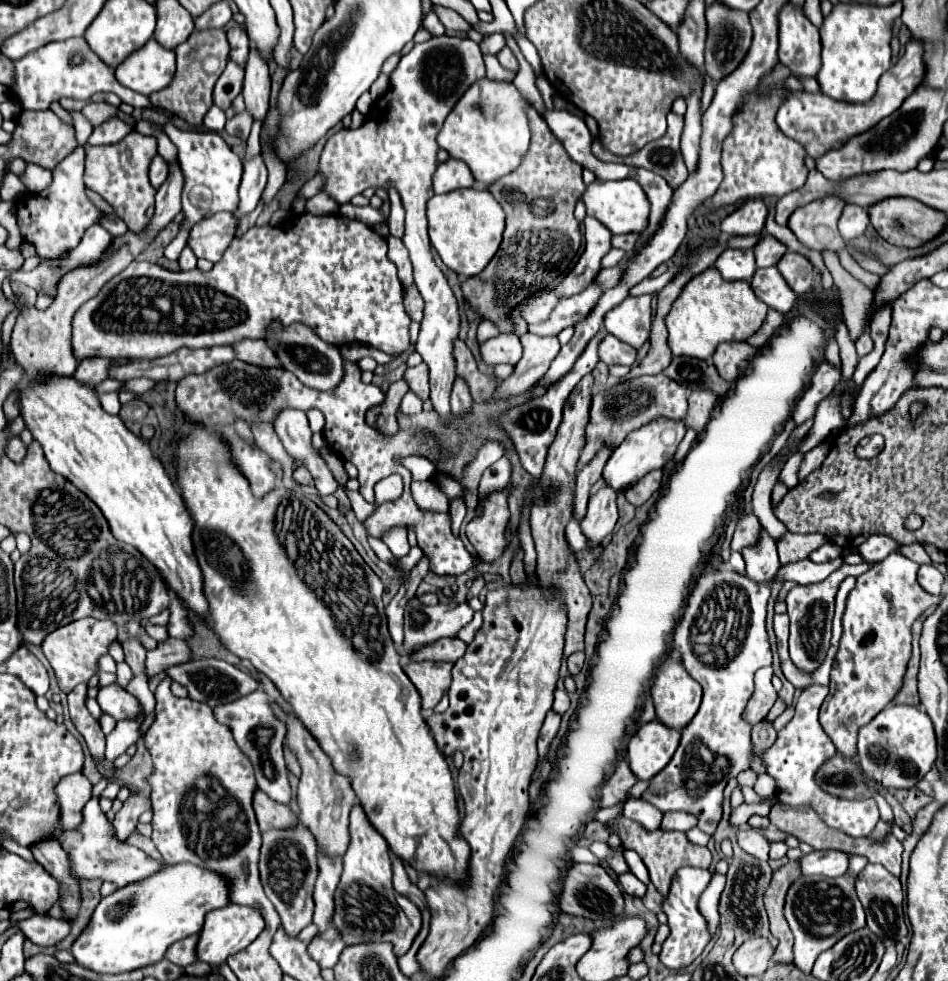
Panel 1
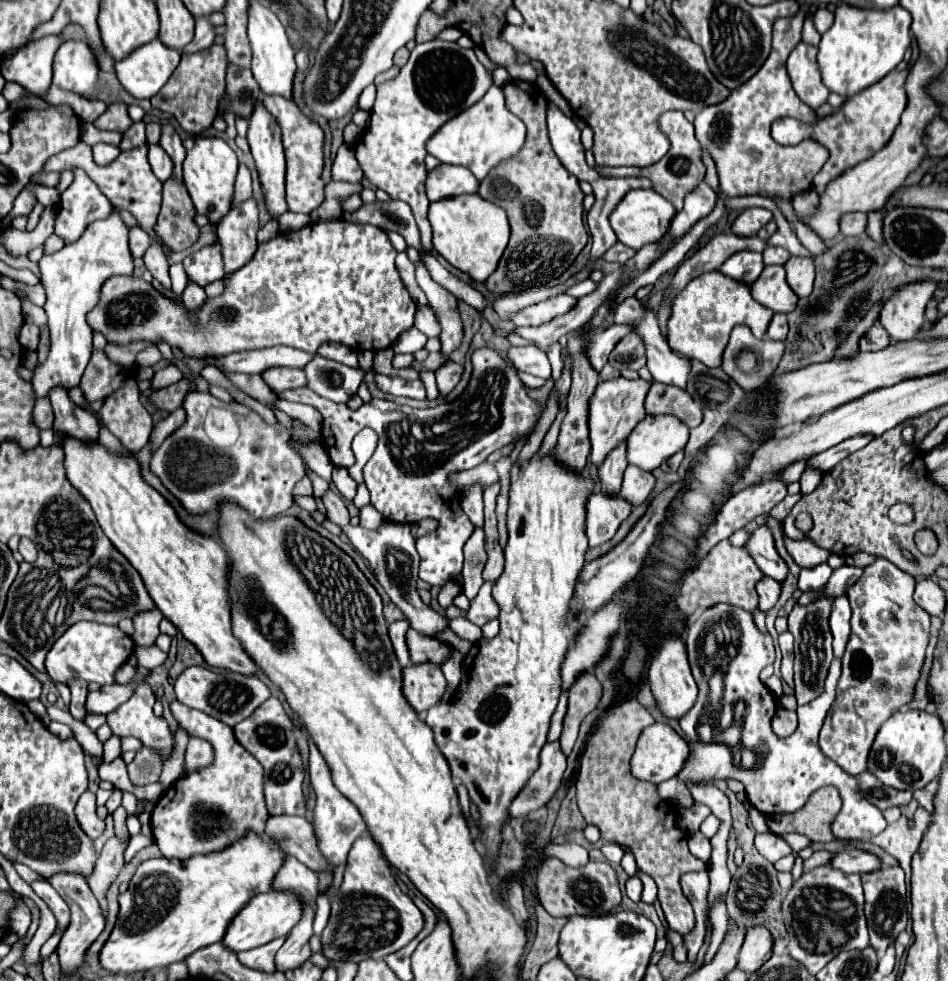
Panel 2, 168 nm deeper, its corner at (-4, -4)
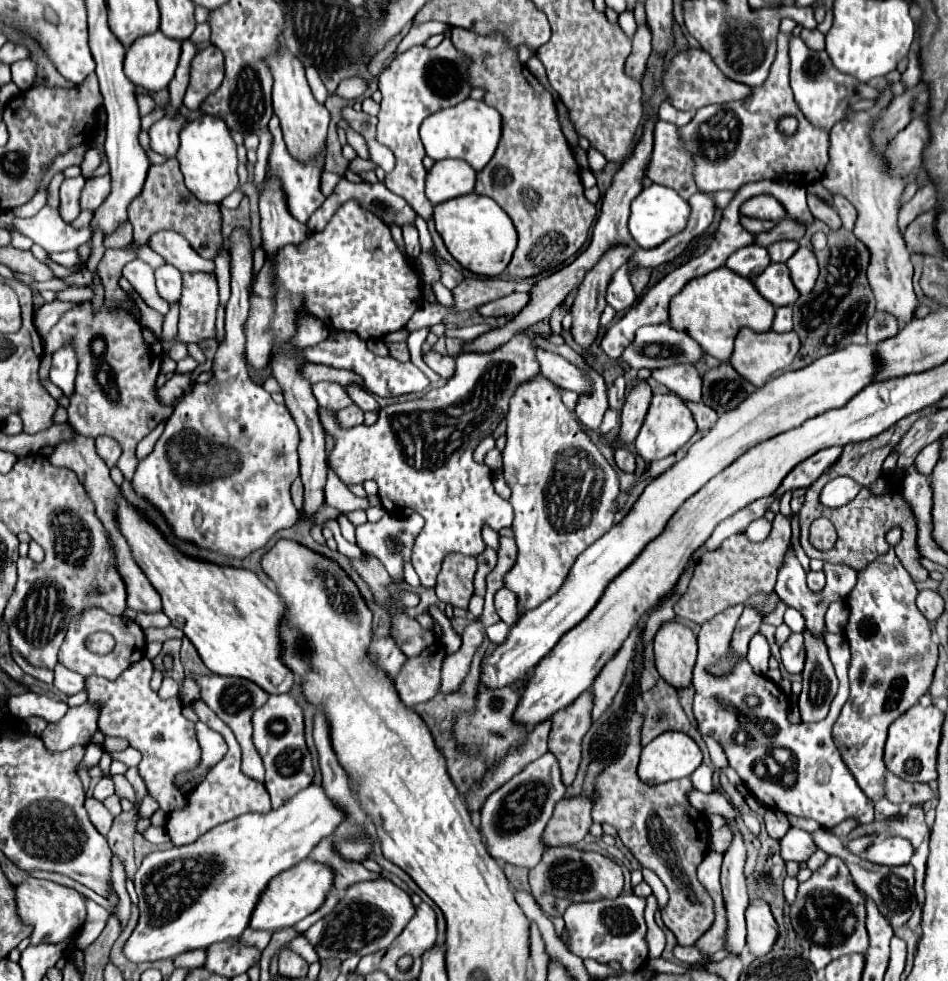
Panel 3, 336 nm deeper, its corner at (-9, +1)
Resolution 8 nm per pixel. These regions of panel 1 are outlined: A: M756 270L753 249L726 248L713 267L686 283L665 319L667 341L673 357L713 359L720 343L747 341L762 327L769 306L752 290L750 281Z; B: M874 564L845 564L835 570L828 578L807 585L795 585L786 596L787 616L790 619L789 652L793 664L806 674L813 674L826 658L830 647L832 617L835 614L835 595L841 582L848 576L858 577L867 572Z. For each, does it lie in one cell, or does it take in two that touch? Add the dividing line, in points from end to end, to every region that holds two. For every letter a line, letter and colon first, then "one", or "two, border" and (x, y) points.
A: two, border (713, 267), (726, 279), (744, 279), (749, 282)
B: one

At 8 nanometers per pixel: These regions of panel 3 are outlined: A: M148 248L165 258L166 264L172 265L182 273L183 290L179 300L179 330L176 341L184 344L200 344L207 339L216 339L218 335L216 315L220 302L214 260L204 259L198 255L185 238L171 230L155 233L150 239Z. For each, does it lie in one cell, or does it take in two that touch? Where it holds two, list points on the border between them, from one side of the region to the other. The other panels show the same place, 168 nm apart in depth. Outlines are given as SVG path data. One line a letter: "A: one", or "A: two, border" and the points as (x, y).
A: two, border (182, 274), (184, 272), (200, 271), (214, 276)

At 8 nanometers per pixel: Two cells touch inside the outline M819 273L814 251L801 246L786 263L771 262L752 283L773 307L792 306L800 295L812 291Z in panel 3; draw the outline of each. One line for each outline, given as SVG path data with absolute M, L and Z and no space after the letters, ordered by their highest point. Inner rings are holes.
M799 247L787 261L790 277L802 296L809 294L815 286L820 273L820 266L814 251L808 247Z
M771 262L752 283L773 307L792 306L801 295L791 280L786 263Z

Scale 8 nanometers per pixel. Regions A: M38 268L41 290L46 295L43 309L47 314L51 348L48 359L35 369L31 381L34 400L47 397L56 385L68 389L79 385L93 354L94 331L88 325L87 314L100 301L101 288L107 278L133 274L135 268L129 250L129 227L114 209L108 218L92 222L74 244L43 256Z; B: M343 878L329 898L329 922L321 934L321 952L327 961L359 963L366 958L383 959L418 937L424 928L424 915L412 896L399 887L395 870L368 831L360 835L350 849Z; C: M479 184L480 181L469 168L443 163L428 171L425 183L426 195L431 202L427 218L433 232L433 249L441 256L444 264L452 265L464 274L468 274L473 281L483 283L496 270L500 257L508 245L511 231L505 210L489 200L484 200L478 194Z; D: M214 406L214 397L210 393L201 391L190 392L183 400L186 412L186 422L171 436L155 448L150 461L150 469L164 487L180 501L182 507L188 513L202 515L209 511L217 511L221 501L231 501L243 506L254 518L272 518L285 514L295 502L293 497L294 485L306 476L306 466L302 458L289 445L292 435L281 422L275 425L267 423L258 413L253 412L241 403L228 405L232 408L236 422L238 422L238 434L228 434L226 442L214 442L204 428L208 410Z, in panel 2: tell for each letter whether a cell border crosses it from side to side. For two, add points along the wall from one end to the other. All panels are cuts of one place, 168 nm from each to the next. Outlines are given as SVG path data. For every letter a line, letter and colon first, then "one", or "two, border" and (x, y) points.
A: one
B: one
C: two, border (477, 193), (454, 195), (431, 202)
D: one

